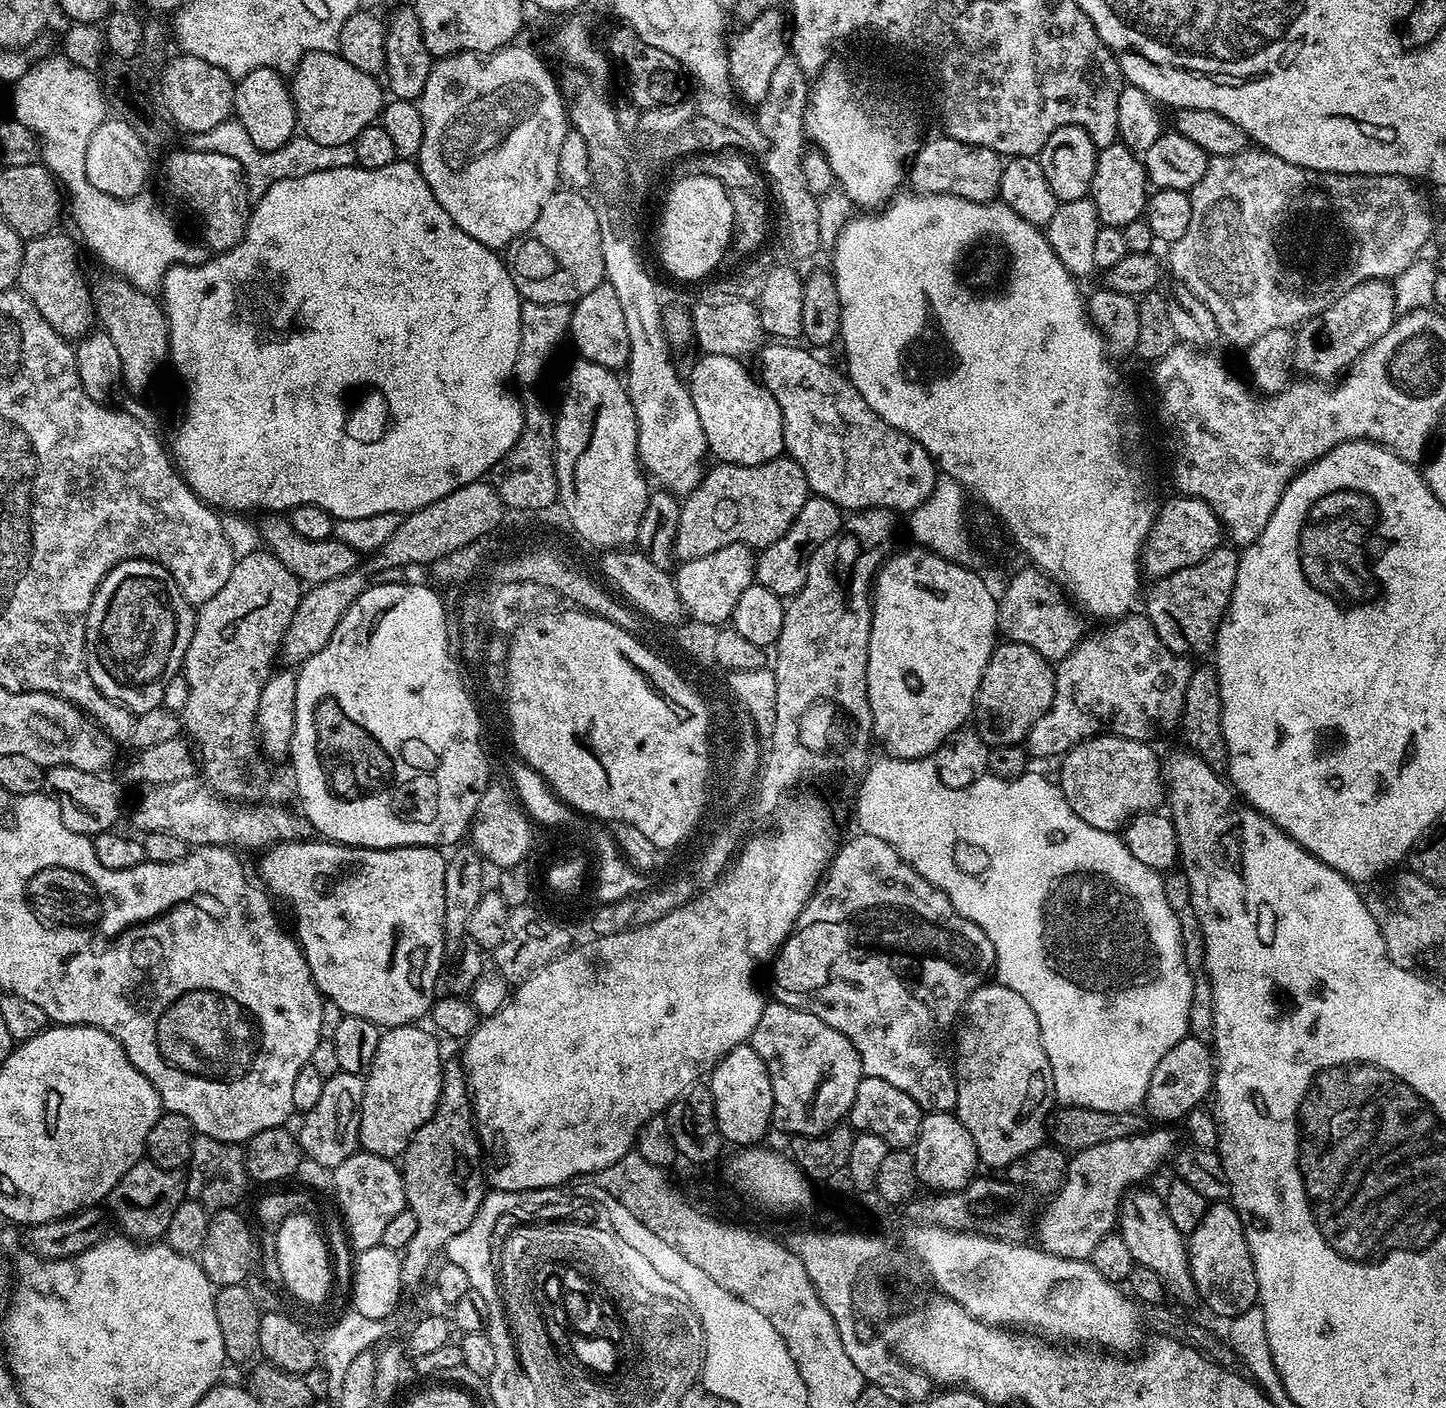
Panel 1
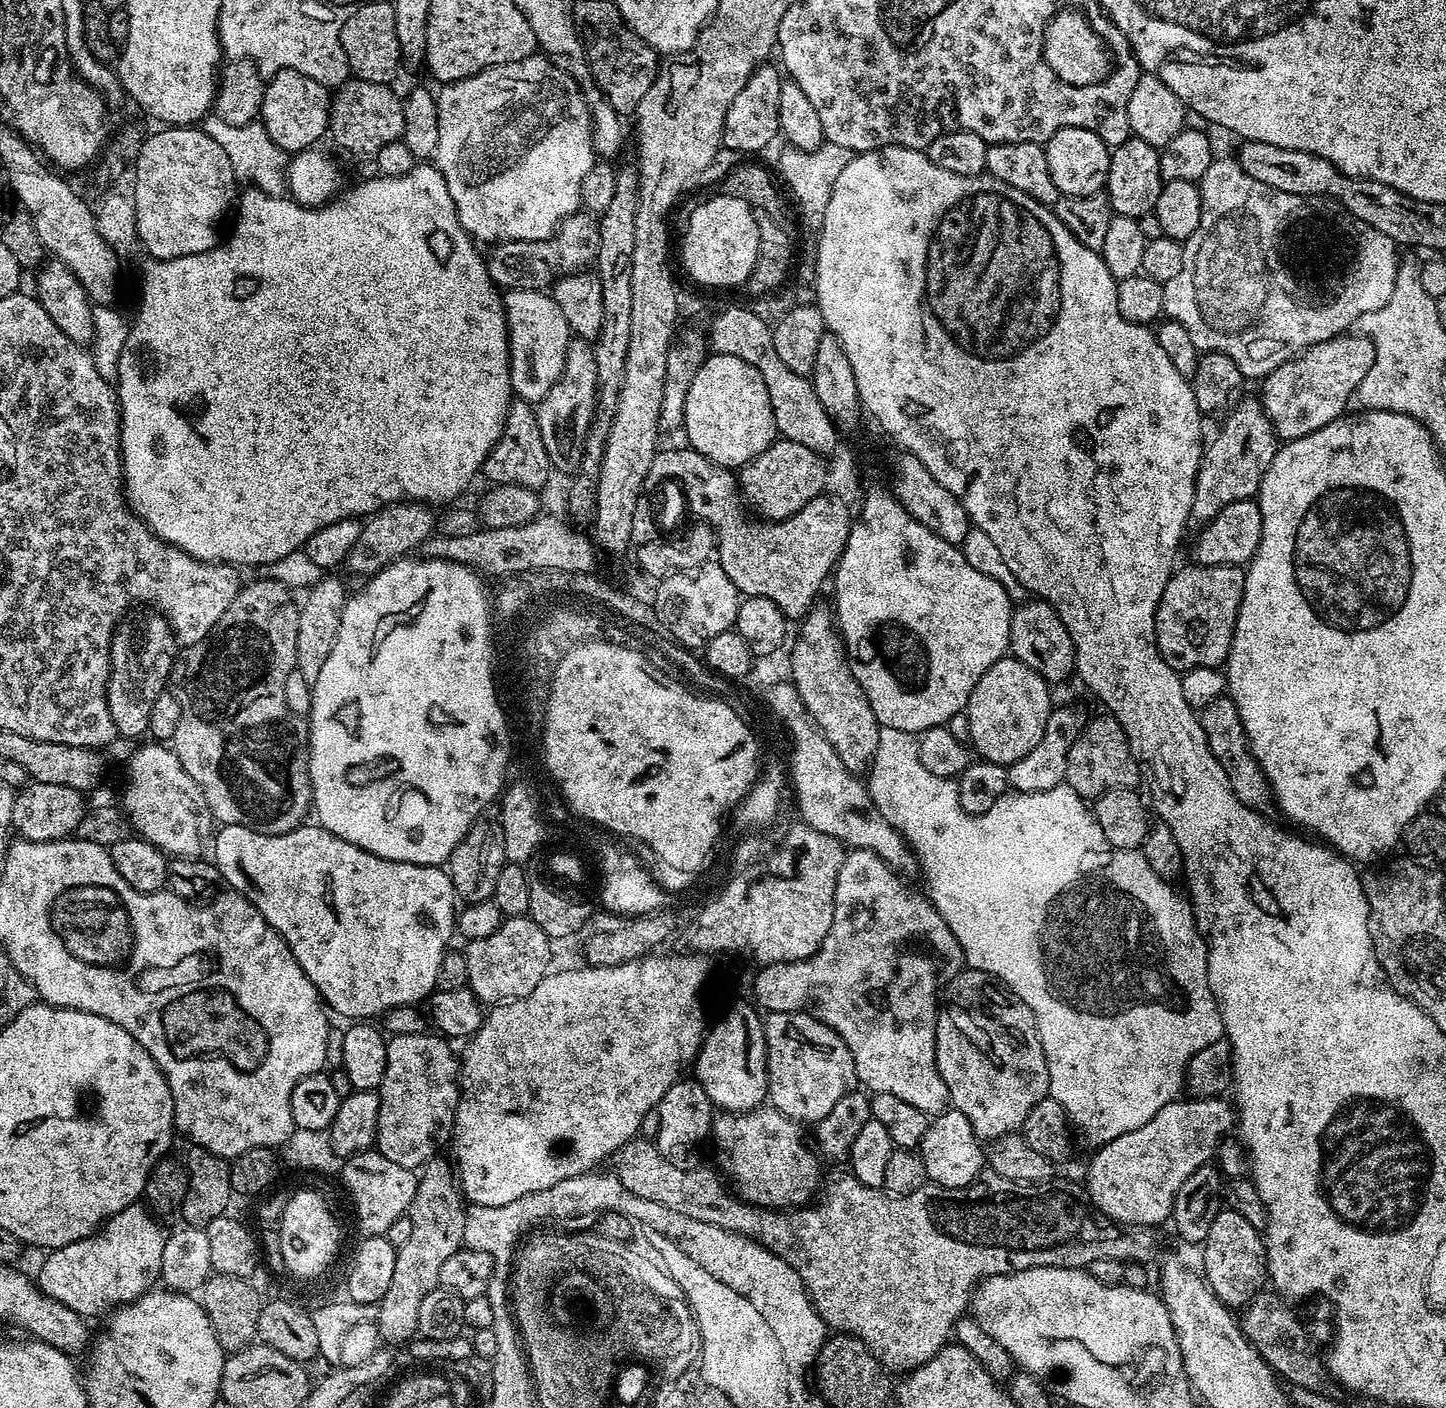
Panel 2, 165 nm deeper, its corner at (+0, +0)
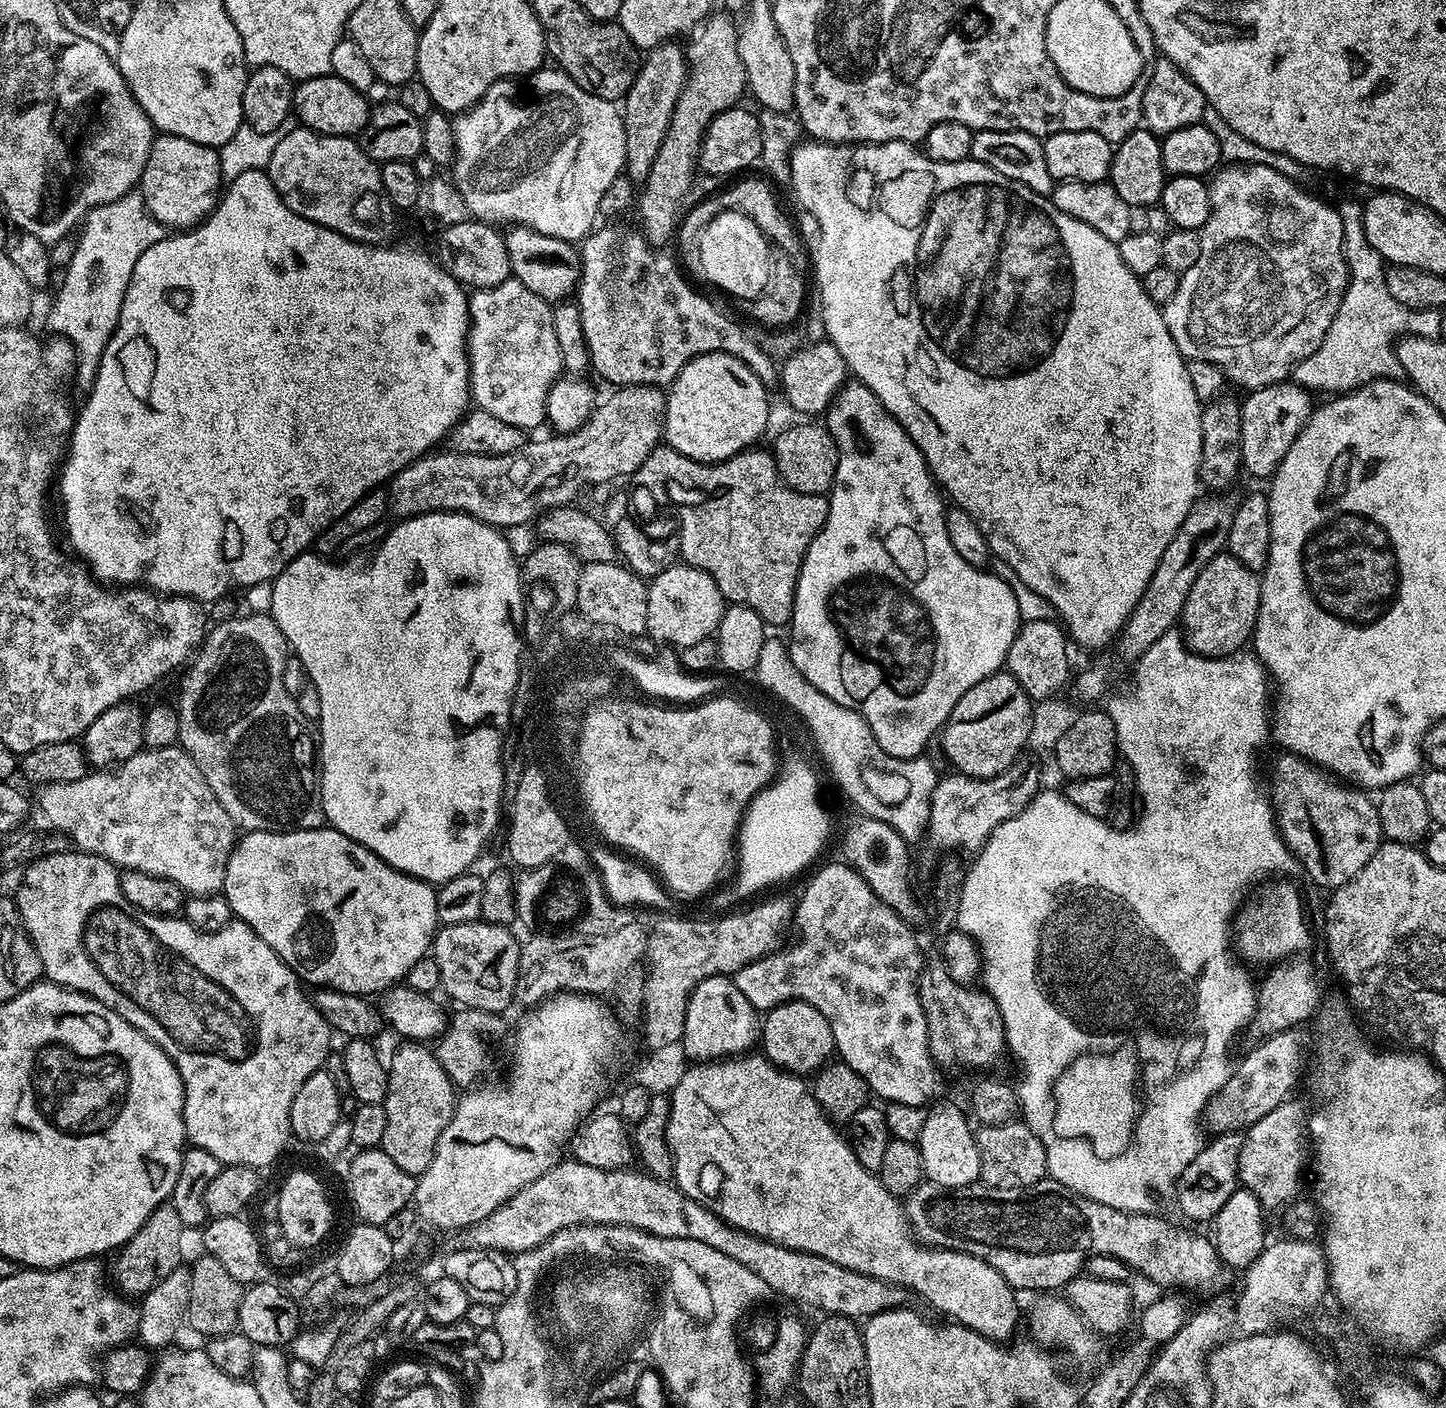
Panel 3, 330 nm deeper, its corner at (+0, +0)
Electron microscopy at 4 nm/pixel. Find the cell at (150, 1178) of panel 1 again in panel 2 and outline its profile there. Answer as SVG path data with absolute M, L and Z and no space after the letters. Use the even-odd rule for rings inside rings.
M137 1202L104 1221L92 1235L61 1248L51 1249L45 1255L48 1257L40 1268L40 1276L38 1275L40 1291L85 1318L103 1317L125 1304L133 1304L140 1296L153 1291L160 1280L166 1228L155 1219L159 1220L143 1203Z

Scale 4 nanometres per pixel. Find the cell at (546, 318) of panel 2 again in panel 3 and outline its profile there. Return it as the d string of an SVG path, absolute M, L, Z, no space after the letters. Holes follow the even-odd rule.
M514 278L493 288L482 288L471 293L468 301L468 386L475 407L510 422L525 430L544 424L547 417L547 398L552 384L562 376L558 338L554 338L554 322L549 301L538 298L534 290L526 290Z

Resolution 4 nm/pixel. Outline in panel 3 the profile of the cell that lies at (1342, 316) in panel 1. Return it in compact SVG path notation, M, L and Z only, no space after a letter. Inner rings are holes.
M1281 382L1257 388L1243 397L1240 413L1242 414L1242 468L1252 476L1271 478L1276 467L1286 458L1290 446L1294 446L1294 438L1308 425L1308 417L1314 411L1313 397L1309 389L1299 384Z

